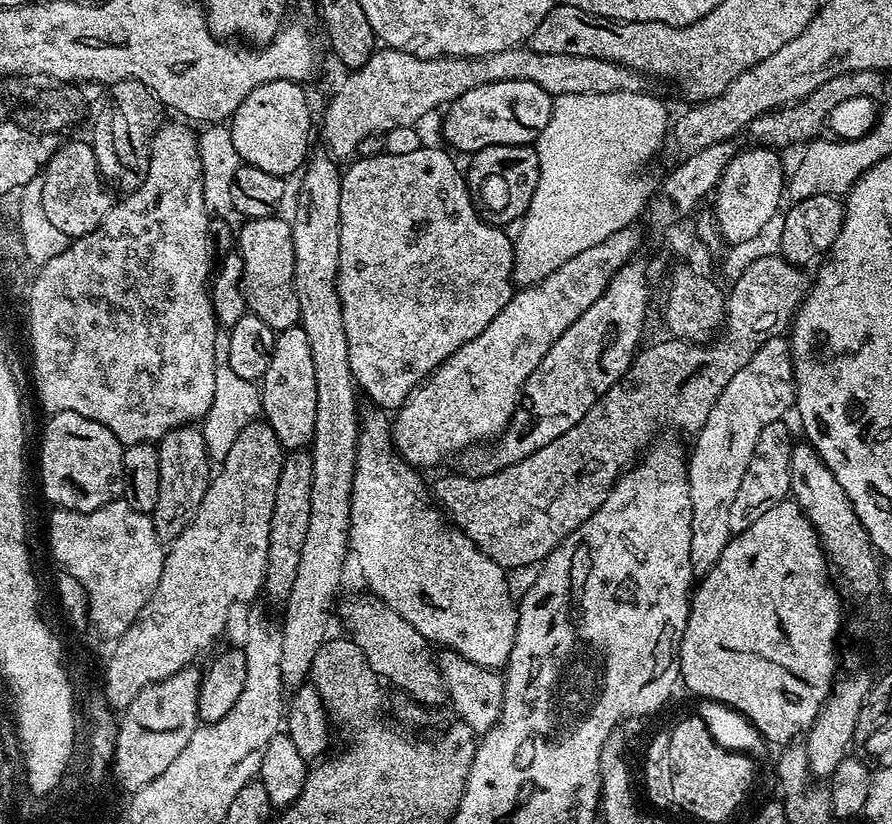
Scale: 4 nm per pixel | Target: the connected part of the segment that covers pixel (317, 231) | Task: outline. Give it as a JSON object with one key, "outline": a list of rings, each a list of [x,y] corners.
{"outline":[[[313,155],[307,161],[306,171],[299,177],[296,213],[290,216],[296,259],[294,290],[298,294],[299,327],[304,329],[306,342],[310,342],[310,358],[314,358],[318,414],[310,445],[313,460],[310,524],[294,580],[282,604],[284,624],[279,625],[282,634],[282,682],[288,690],[299,688],[309,679],[314,654],[318,654],[318,646],[322,646],[330,636],[328,611],[331,608],[333,611],[334,602],[332,604],[331,599],[339,590],[340,579],[344,576],[344,559],[350,556],[350,502],[360,433],[360,416],[356,412],[358,389],[350,370],[350,346],[346,346],[346,322],[342,322],[342,302],[338,294],[342,172],[339,167],[336,169],[337,161],[331,155],[323,155]]]}

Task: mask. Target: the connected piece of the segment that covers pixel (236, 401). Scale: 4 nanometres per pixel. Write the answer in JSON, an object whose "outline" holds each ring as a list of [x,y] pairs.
{"outline":[[[217,331],[214,338],[214,362],[214,402],[210,402],[210,410],[204,416],[202,431],[209,461],[223,462],[226,454],[230,454],[230,446],[234,446],[234,438],[238,438],[244,427],[261,415],[262,409],[259,387],[253,381],[238,378],[238,374],[230,370],[230,338],[227,331]]]}

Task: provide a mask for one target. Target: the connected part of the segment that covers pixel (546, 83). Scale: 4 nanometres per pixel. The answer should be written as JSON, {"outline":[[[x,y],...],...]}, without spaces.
{"outline":[[[527,46],[498,50],[498,54],[486,56],[440,56],[436,60],[423,60],[409,52],[397,48],[381,47],[373,52],[370,59],[362,67],[349,71],[344,85],[332,96],[328,109],[324,112],[324,144],[333,157],[357,155],[362,138],[379,132],[381,134],[394,130],[398,126],[416,126],[427,112],[435,108],[443,109],[452,103],[466,90],[474,90],[474,86],[486,86],[490,82],[534,82],[534,86],[542,86],[553,98],[562,94],[614,94],[615,92],[638,92],[645,87],[645,77],[630,70],[626,66],[618,66],[614,62],[606,62],[600,58],[582,58],[582,54],[538,54]]]}

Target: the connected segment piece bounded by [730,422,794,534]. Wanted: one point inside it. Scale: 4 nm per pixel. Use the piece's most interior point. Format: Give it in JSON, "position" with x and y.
{"position":[767,480]}

